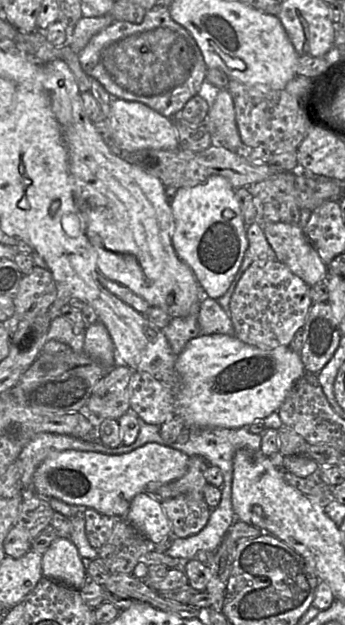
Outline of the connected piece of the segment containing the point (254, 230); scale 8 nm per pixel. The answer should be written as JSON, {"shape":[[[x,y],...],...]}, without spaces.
{"shape":[[[254,221],[247,225],[247,237],[249,246],[245,253],[243,262],[226,293],[217,299],[221,307],[229,316],[231,297],[247,268],[256,260],[278,261],[275,251],[268,242],[263,228],[259,225],[258,222]]]}

